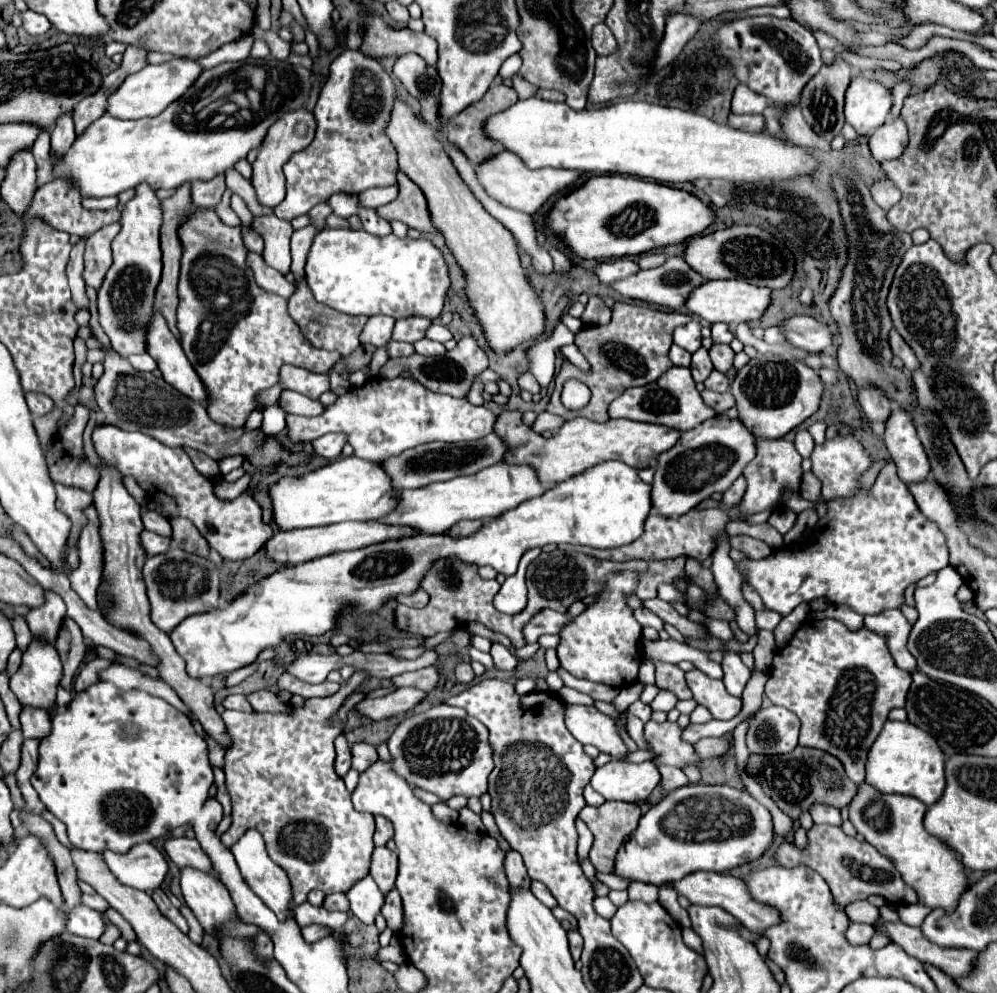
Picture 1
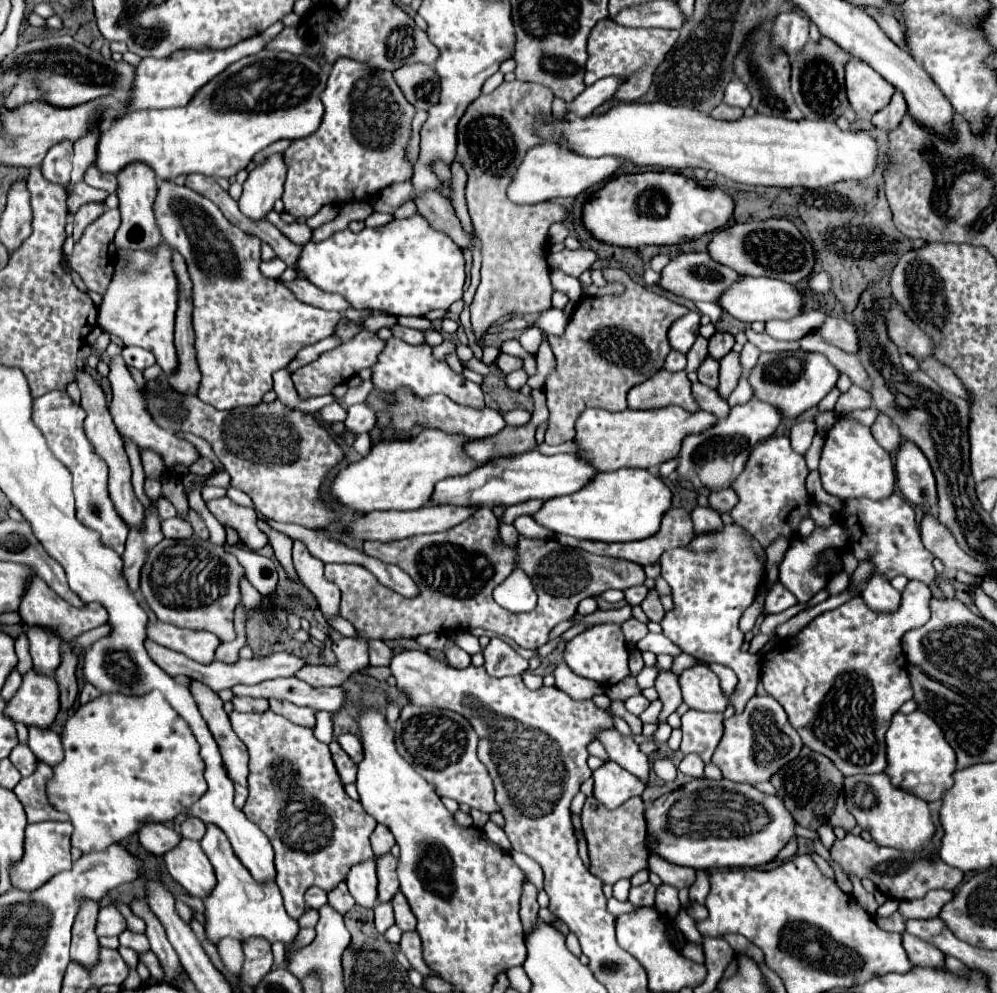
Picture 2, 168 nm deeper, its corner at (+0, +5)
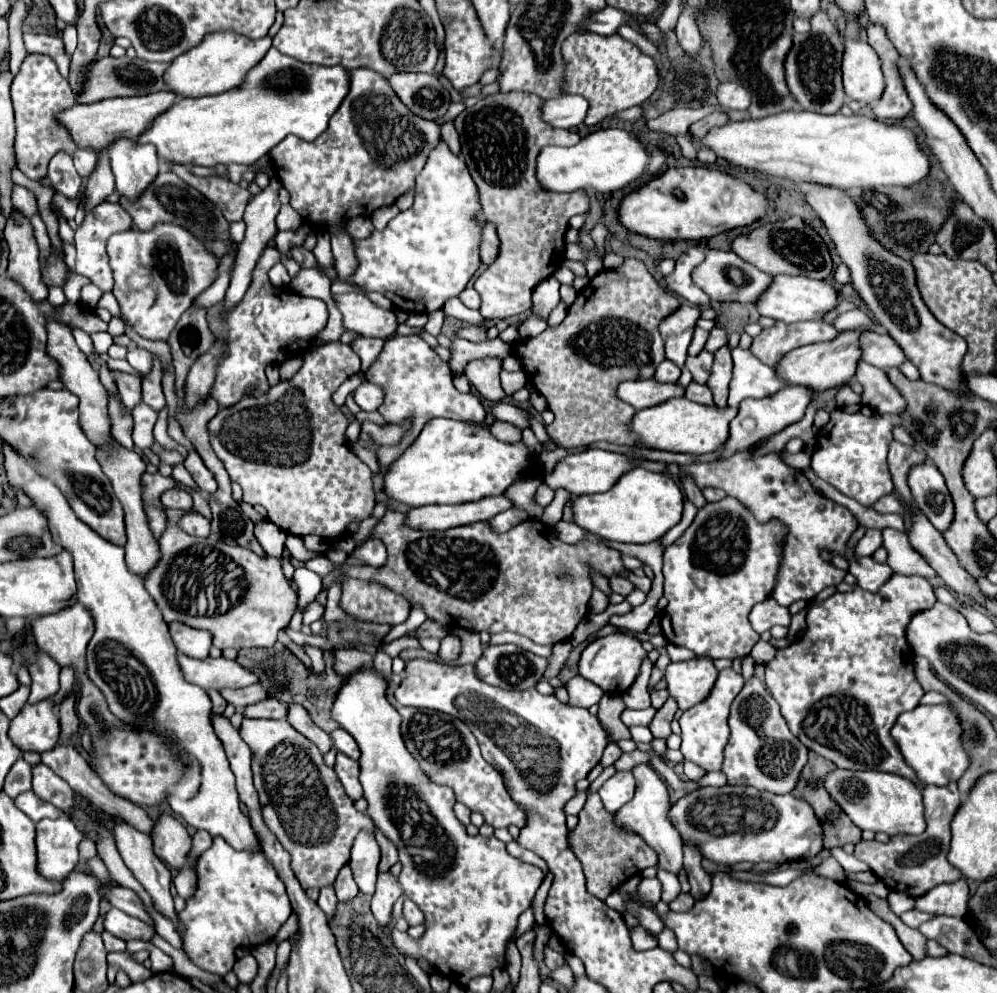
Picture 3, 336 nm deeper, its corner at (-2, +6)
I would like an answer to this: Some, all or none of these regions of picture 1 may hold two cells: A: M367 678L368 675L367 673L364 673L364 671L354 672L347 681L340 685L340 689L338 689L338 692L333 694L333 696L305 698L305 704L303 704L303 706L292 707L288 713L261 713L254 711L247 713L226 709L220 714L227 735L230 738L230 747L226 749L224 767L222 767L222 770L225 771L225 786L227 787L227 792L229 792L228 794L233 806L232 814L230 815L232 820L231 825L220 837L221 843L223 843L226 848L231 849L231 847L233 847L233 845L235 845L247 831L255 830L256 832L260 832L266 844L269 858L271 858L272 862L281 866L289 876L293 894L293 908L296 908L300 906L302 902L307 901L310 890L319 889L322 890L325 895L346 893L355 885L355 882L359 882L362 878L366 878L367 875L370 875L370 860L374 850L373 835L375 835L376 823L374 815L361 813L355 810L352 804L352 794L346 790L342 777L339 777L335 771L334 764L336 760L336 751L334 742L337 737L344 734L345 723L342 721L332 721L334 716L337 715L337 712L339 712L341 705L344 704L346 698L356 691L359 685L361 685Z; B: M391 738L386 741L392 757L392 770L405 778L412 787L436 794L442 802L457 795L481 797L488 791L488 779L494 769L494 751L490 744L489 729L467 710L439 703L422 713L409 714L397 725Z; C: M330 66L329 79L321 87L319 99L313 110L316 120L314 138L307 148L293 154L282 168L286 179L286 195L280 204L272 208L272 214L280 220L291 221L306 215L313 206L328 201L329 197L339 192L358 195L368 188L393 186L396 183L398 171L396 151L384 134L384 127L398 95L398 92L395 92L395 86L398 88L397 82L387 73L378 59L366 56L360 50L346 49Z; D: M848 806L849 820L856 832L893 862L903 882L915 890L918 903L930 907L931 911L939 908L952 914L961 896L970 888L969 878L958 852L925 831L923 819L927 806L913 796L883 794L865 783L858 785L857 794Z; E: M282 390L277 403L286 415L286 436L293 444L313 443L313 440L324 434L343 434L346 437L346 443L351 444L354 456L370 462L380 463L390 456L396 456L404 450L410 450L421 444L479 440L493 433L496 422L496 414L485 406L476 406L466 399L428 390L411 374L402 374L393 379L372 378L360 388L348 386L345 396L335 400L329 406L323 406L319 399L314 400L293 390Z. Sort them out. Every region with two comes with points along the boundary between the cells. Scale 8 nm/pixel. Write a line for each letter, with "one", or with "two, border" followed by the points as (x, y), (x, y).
A: one
B: one
C: one
D: one
E: two, border (324, 406), (322, 412), (315, 415), (307, 416), (292, 413), (286, 415)

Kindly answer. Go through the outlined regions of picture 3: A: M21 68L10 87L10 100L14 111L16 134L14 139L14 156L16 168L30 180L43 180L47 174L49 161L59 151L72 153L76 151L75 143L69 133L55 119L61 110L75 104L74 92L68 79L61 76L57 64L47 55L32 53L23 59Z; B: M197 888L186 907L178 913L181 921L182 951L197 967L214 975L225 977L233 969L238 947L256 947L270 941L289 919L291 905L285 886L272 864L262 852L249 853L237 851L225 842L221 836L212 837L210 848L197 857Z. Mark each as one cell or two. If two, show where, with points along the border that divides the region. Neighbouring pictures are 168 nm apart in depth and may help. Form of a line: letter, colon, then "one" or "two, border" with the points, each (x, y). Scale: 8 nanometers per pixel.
A: one
B: one

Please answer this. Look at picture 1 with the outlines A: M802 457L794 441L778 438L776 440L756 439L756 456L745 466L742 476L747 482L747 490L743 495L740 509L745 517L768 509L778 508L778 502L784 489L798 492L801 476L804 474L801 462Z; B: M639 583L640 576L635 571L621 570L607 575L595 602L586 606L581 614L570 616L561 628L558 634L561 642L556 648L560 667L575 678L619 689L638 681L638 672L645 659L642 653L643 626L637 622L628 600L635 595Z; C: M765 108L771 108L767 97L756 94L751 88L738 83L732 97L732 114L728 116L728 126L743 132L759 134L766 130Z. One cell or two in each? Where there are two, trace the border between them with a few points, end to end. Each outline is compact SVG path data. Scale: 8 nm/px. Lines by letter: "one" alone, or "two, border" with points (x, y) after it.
A: one
B: one
C: two, border (732, 113), (748, 114), (764, 114)

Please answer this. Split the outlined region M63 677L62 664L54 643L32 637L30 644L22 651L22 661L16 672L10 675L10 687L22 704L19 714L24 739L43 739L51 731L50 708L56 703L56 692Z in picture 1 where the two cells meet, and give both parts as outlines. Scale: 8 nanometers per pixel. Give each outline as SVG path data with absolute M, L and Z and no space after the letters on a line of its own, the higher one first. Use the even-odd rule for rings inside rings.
M33 636L30 644L22 651L19 668L10 675L10 687L22 706L50 711L51 705L56 703L56 692L62 677L62 664L54 643L44 642Z
M22 706L19 720L24 739L43 739L51 731L50 711L34 708L32 706Z

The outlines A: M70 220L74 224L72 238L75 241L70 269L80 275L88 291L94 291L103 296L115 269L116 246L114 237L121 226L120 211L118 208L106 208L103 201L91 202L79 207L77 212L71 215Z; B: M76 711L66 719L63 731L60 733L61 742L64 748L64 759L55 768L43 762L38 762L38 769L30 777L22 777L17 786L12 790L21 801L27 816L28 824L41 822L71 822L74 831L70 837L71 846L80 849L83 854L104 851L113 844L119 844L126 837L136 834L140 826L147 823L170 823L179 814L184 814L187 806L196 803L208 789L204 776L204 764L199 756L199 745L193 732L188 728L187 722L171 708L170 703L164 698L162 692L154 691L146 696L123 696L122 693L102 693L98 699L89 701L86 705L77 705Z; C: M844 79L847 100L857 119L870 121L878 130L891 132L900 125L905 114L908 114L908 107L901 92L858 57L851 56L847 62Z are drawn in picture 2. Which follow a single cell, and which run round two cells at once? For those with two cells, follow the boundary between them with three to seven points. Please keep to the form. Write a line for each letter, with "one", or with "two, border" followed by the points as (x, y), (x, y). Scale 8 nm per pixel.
A: two, border (106, 208), (84, 229), (76, 242)
B: two, border (52, 768), (53, 775), (47, 783), (47, 798), (58, 810), (63, 811), (70, 821)
C: two, border (896, 90), (891, 95), (887, 104), (880, 108), (870, 120)

